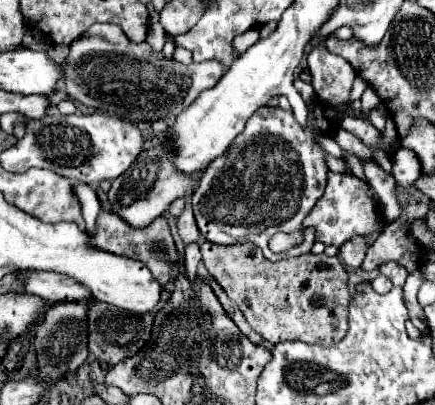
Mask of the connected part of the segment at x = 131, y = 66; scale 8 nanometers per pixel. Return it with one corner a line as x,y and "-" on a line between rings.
94,24
84,32
80,38
76,38
70,44
68,58
64,60
62,68
62,80
60,88
68,94
70,100
80,102
88,108
102,110
104,114
114,114
120,118
126,118
128,122
152,122
158,118
174,120
182,110
186,110
202,90
212,88
218,78
222,78
224,68
222,64
210,60
200,64
180,64
176,60
166,60
162,54
156,54
150,50
148,44
134,44
128,40
128,36
122,32
116,24

